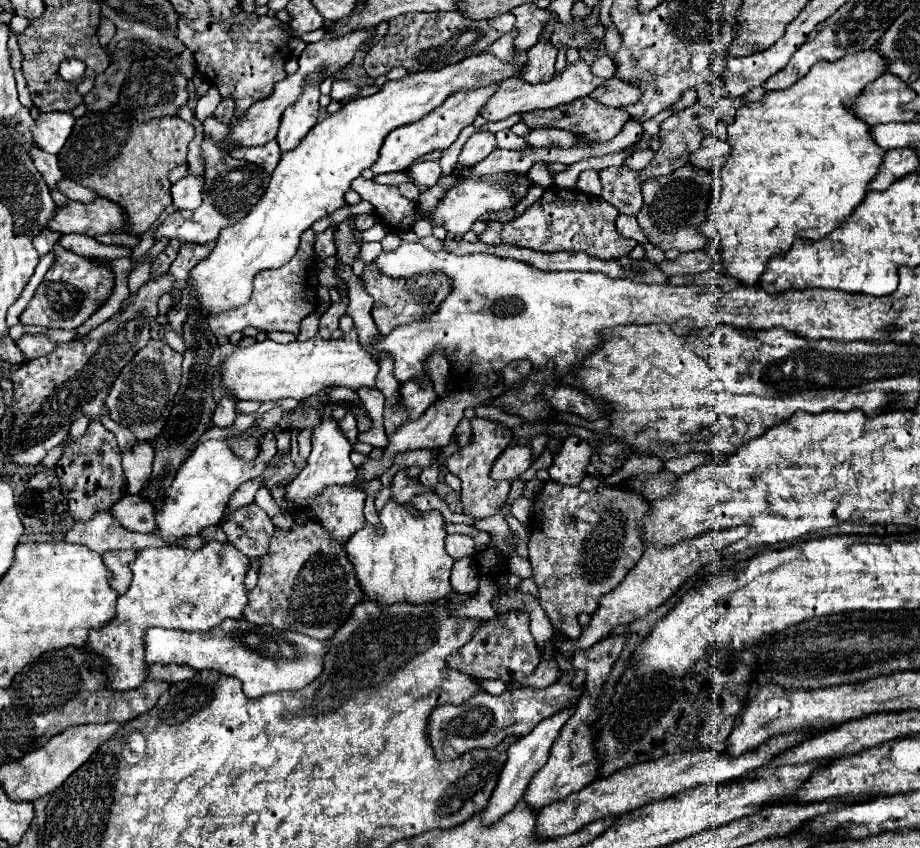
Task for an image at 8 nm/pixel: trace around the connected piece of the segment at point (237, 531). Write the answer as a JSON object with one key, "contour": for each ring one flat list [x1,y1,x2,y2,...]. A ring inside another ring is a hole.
{"contour":[[248,504,226,512,221,528,227,539,251,560,262,558,274,534,274,524,268,514,256,504]]}

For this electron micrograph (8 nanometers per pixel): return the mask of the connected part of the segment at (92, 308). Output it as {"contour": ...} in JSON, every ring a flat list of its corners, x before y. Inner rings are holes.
{"contour":[[58,244,54,246,54,254,56,260,46,272,42,284,38,286,32,300,28,302,26,310,22,312,20,322,42,326,42,328,76,330,110,298,114,286,114,272,108,264,78,256,70,250,64,250]]}

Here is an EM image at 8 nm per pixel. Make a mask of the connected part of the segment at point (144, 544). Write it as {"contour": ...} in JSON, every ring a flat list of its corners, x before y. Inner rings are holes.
{"contour":[[98,510,90,520,78,520,66,534,68,542,88,544,94,552,104,554,106,550,142,550,148,547,160,547,164,541,152,534,134,534,122,528,112,510]]}

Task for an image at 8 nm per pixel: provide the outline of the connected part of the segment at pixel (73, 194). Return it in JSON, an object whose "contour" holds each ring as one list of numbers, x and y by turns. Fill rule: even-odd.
{"contour":[[64,178,62,184,60,184,60,192,62,192,68,200,76,200,76,202,82,202,82,204,94,202,94,200,98,198,96,192,92,192,92,190,84,188,84,186,76,184,76,182,72,182,72,180,66,180,66,178]]}

